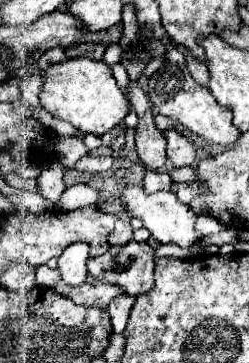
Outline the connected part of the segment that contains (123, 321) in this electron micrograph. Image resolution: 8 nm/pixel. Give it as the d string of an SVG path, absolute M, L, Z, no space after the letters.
M117 295L111 303L109 303L109 315L111 315L111 323L113 323L113 331L115 333L123 333L127 327L127 317L129 311L133 307L137 297L131 295Z

